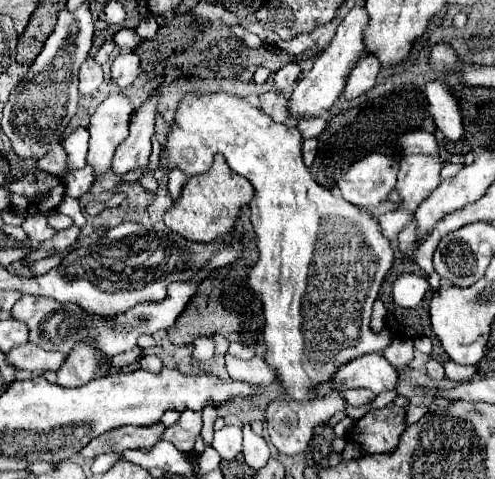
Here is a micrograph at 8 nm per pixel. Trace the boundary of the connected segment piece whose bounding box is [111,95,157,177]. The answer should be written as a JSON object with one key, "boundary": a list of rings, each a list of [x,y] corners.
{"boundary":[[[157,95],[147,99],[131,117],[129,137],[117,147],[111,163],[111,171],[117,177],[123,177],[129,171],[145,169],[151,155],[151,137],[157,115]]]}

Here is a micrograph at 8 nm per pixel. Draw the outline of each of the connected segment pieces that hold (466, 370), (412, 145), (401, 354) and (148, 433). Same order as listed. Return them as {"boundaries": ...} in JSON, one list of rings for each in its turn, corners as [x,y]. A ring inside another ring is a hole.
{"boundaries":[[[[453,361],[443,363],[443,367],[445,367],[447,379],[451,379],[451,381],[469,381],[479,373],[479,369],[475,365],[473,367],[465,367],[465,365],[459,365],[459,363],[453,363]]],[[[409,131],[399,137],[399,149],[401,155],[417,155],[417,153],[433,153],[435,147],[435,135],[427,131]]],[[[396,337],[385,349],[383,356],[393,365],[393,367],[403,367],[411,363],[414,357],[413,340],[408,337]]],[[[163,423],[149,427],[117,427],[101,437],[95,437],[87,447],[81,449],[81,455],[87,459],[95,459],[97,455],[111,451],[151,449],[155,443],[161,441],[163,431],[165,431]]]]}

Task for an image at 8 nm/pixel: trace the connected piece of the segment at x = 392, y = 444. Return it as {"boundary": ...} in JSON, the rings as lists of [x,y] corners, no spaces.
{"boundary":[[[391,403],[383,409],[373,409],[357,419],[347,433],[347,441],[359,445],[363,455],[393,453],[405,429],[405,409]]]}

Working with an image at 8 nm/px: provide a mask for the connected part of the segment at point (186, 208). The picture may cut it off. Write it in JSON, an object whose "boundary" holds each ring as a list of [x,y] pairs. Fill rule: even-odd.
{"boundary":[[[215,155],[215,161],[207,173],[189,179],[189,183],[183,187],[179,201],[167,213],[163,213],[163,221],[171,231],[179,233],[187,241],[211,243],[233,231],[241,207],[245,207],[251,199],[253,185],[245,177],[231,171],[223,155]]]}

